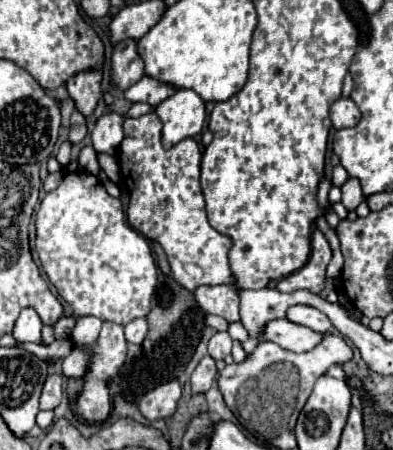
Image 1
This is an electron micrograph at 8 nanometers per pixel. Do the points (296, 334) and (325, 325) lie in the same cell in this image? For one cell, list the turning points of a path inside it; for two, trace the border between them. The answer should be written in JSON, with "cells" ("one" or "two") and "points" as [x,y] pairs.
{"cells":"two","points":[[286,318],[289,321],[291,321],[291,323],[303,325],[303,327],[308,327],[313,331],[325,334]]}

